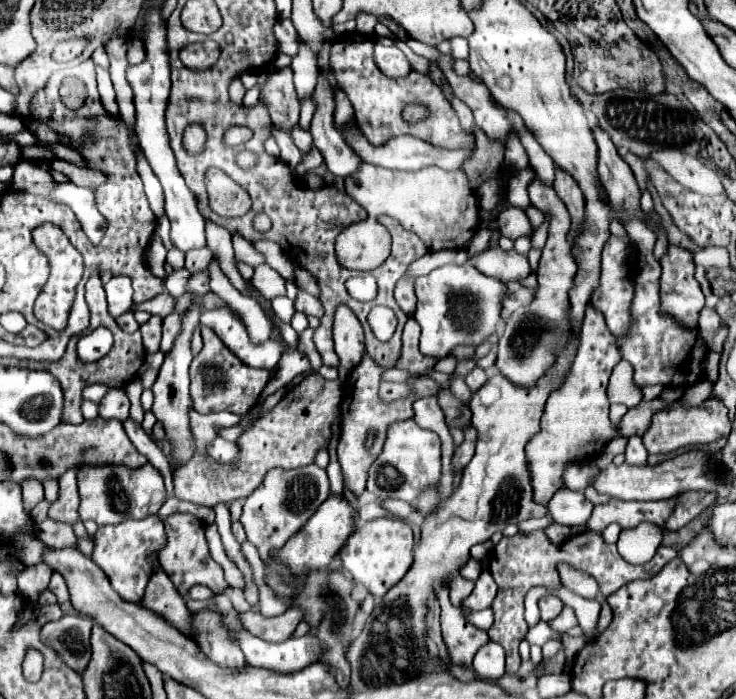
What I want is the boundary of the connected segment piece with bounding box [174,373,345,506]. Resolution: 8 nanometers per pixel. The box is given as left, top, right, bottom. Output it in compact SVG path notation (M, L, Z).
M317 373L312 374L295 386L280 404L258 418L250 430L238 438L240 462L236 466L216 464L212 458L194 456L178 474L174 474L174 494L180 500L188 500L200 506L214 506L216 502L232 502L250 496L272 468L298 468L314 464L318 450L330 444L330 424L341 410L344 380L324 380Z

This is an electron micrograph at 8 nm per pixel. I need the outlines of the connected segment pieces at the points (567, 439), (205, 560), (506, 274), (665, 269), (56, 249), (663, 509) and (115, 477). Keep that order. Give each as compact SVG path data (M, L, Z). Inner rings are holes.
M590 304L586 308L586 316L580 328L580 346L574 358L568 380L560 386L560 390L552 392L540 422L540 432L528 442L526 454L532 472L534 500L548 500L562 486L562 474L570 466L570 462L586 462L586 456L592 458L600 454L602 446L614 438L614 426L608 420L608 398L606 386L608 376L614 364L620 362L620 354L616 348L616 338L606 330L604 316L598 314Z
M186 512L170 514L162 522L166 526L166 546L162 546L162 550L158 552L158 558L160 558L162 568L174 582L178 594L186 596L194 584L208 586L214 594L222 594L228 588L228 582L224 578L222 566L214 562L212 556L208 556L206 538L204 538L204 522L198 520L194 514L186 514Z
M498 246L474 254L470 258L470 264L476 266L476 270L480 270L482 274L500 278L504 282L518 282L530 274L526 256L520 256L516 250L506 252Z
M668 246L668 252L660 258L660 296L662 310L678 318L686 326L698 322L698 312L704 306L704 294L694 278L694 254L682 246Z
M42 224L32 234L34 234L34 244L48 258L48 264L50 264L48 282L36 300L36 316L42 324L48 324L50 328L64 328L66 320L68 320L70 304L74 300L74 288L82 278L82 256L70 244L70 240L64 236L64 232L54 224Z
M612 498L602 508L594 508L590 520L586 522L590 530L600 532L608 524L616 522L622 528L636 528L640 522L650 522L664 528L668 514L674 512L676 498L660 501L624 501Z
M80 466L78 468L80 490L80 518L82 522L94 520L98 526L118 524L132 518L146 518L156 514L166 502L166 490L162 474L152 466L140 466L136 470L126 466Z

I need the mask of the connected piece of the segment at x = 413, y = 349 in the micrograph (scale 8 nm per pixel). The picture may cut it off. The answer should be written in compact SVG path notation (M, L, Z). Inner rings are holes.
M408 318L406 326L404 326L404 334L402 334L402 356L400 356L396 368L408 370L410 374L424 374L434 368L436 360L420 354L418 338L420 338L420 326L414 318Z

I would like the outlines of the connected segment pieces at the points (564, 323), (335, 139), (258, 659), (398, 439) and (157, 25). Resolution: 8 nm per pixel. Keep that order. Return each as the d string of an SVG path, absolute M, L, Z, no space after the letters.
M534 180L528 186L528 194L532 200L532 206L538 208L540 212L550 216L550 226L548 226L548 240L542 250L540 258L540 268L538 268L538 292L532 300L530 306L516 310L498 340L498 358L496 358L496 368L510 378L518 386L528 386L534 384L534 378L540 378L554 362L554 352L562 346L566 346L572 338L572 330L568 324L568 290L572 288L572 278L576 274L576 262L570 256L570 242L566 240L566 234L570 230L570 214L564 206L564 202L556 196L556 192L538 180Z
M318 78L318 86L316 86L312 98L318 104L318 110L316 110L316 114L312 118L312 126L310 126L314 144L322 152L328 170L336 176L346 178L350 172L354 172L358 168L360 158L358 158L358 154L354 154L354 150L350 150L344 136L334 128L334 120L332 120L334 94L326 80Z
M232 630L228 632L240 642L240 648L250 666L270 668L280 674L292 674L296 670L310 666L322 650L320 640L310 636L272 644L258 636L252 636L250 632L232 632Z
M404 420L390 426L384 450L374 462L374 466L370 466L366 490L380 500L398 498L412 504L426 488L434 488L440 482L440 476L440 438L434 432L420 428L414 420Z
M158 4L150 16L148 16L148 28L142 34L144 36L144 46L146 46L146 62L138 65L128 65L126 68L126 80L132 86L134 92L134 104L136 104L136 134L140 140L140 148L152 166L154 174L158 176L162 188L164 188L164 198L166 198L166 214L170 218L170 242L186 252L192 248L204 248L206 246L206 236L204 236L204 218L198 212L198 204L194 194L186 186L182 174L178 174L178 166L174 160L174 152L170 150L170 138L166 134L166 124L164 124L164 112L166 112L166 102L170 94L170 66L168 66L168 52L166 52L166 28L162 26L162 20L158 16L162 4Z

